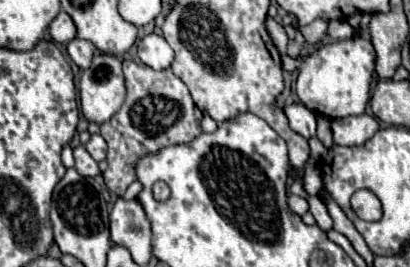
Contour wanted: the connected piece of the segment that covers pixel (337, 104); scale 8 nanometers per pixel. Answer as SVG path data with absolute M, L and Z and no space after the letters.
M354 35L344 41L336 41L316 49L308 59L282 57L282 67L286 71L298 69L298 99L314 113L326 115L330 119L362 115L370 97L370 83L374 73L374 47L366 35Z

